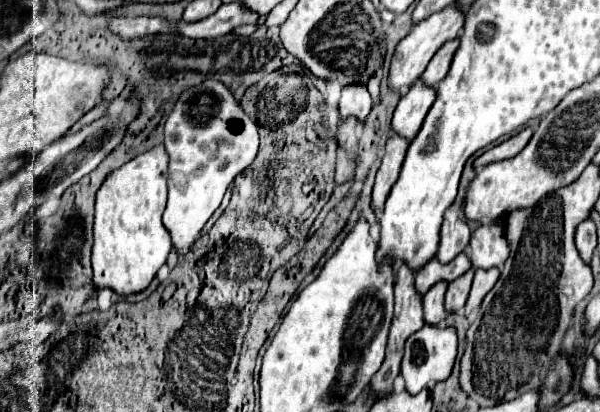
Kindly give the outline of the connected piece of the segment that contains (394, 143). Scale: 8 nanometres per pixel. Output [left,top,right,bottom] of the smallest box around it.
[371,136,409,214]

